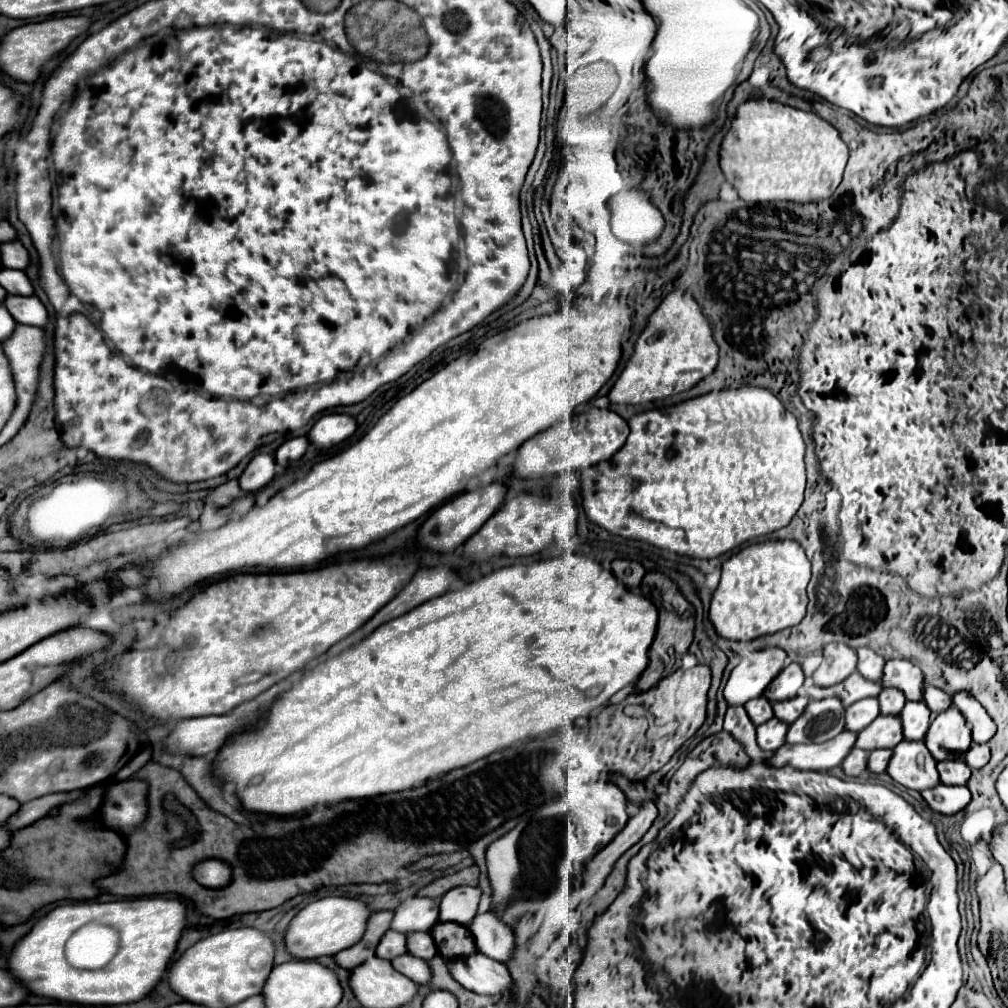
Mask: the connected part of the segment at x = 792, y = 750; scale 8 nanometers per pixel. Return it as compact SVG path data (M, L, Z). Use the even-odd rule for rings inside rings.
M842 731L834 739L816 745L784 745L770 759L772 765L790 765L794 769L828 771L840 765L856 743L856 731Z

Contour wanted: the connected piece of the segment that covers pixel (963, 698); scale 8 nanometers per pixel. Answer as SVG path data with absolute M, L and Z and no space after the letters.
M966 691L952 697L954 705L960 709L960 713L966 717L966 723L972 727L972 739L976 743L986 743L996 733L996 723L990 719L988 711Z

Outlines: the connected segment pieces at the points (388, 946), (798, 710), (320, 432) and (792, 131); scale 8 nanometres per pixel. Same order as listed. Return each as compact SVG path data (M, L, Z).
M388 931L382 937L382 943L376 949L376 955L380 959L386 959L386 961L392 961L392 959L396 959L396 957L400 957L404 953L408 953L408 949L406 949L406 935L398 935L396 931Z
M798 695L794 699L772 703L772 709L774 709L774 715L778 719L782 719L784 723L794 723L804 713L806 705L808 705L808 697L806 695Z
M334 413L334 415L324 415L314 423L314 427L308 433L308 439L312 445L328 449L348 439L354 431L356 431L356 419L352 415Z
M756 99L738 107L736 119L730 125L720 149L720 167L726 181L734 185L740 199L750 203L768 201L792 201L792 203L814 203L828 199L842 181L848 163L848 147L840 139L838 131L818 115L810 111L800 111L776 101Z

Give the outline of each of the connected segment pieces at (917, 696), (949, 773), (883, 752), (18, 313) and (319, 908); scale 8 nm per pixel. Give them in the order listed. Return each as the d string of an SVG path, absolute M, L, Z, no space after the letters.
M890 659L884 667L882 685L898 687L910 701L924 699L924 673L908 659Z
M946 759L946 761L938 763L938 773L940 773L940 781L944 785L966 785L972 771L960 759Z
M876 749L868 757L868 771L872 773L882 773L888 767L888 761L892 757L892 749Z
M8 295L4 305L10 311L10 315L16 319L16 323L20 325L44 327L48 323L48 311L36 295L30 295L30 297Z
M324 897L324 899L318 899L310 905L306 905L290 923L290 927L286 929L286 947L288 951L296 957L296 959L318 959L322 955L336 955L338 951L342 949L348 949L352 945L356 945L362 935L366 933L366 927L368 927L368 919L372 917L372 909L370 905L366 905L364 901L360 899L352 899L352 897Z

